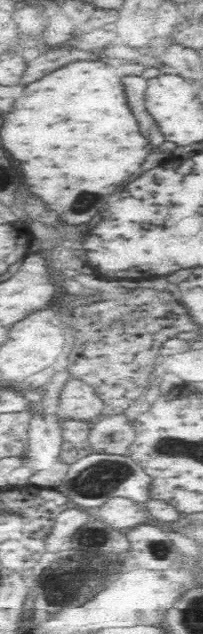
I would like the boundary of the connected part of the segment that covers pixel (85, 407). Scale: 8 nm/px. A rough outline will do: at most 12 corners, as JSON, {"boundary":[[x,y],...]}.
{"boundary":[[67,380],[57,399],[63,418],[89,422],[104,400],[84,381]]}

